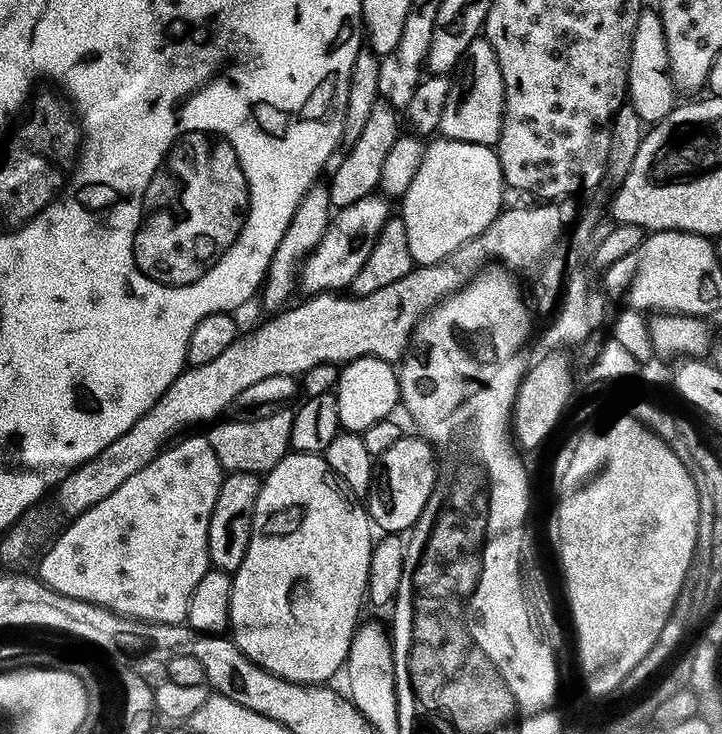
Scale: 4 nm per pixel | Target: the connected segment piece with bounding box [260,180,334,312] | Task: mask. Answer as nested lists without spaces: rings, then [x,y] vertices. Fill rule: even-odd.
[[[319,180],[312,184],[310,190],[303,195],[302,202],[295,210],[286,234],[283,235],[278,248],[271,256],[270,266],[260,291],[260,299],[262,298],[265,308],[268,309],[266,311],[277,311],[288,302],[286,300],[292,290],[295,291],[301,264],[325,236],[325,232],[331,224],[333,210],[327,183]]]

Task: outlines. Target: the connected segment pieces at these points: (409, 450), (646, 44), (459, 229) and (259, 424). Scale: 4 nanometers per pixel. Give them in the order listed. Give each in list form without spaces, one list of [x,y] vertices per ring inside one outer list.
[[[404,434],[388,450],[380,454],[368,488],[368,519],[381,533],[407,533],[418,522],[430,494],[436,489],[437,453],[419,434]]]
[[[645,7],[641,11],[638,26],[634,30],[634,42],[628,63],[626,100],[634,106],[634,110],[638,110],[638,118],[642,118],[648,126],[665,120],[678,103],[678,89],[672,78],[670,54],[666,46],[666,30],[662,30],[662,18],[655,7]]]
[[[436,138],[433,144],[429,143],[424,149],[418,174],[414,174],[410,190],[406,190],[402,197],[402,219],[406,226],[406,238],[410,242],[413,261],[417,265],[441,263],[452,257],[463,244],[469,244],[475,236],[482,235],[490,226],[490,222],[494,222],[494,218],[501,212],[505,203],[504,192],[506,193],[506,185],[495,147],[443,138]]]
[[[273,410],[266,416],[255,418],[224,418],[207,429],[210,446],[225,473],[245,472],[260,476],[282,462],[282,458],[288,455],[292,447],[290,430],[293,413],[280,411],[284,410]]]

